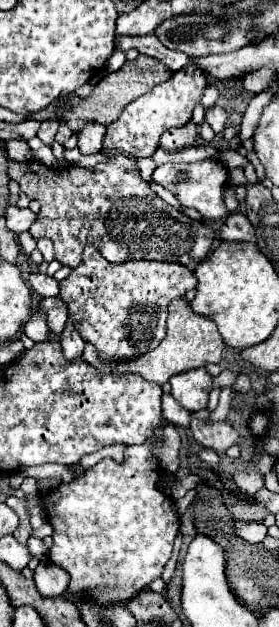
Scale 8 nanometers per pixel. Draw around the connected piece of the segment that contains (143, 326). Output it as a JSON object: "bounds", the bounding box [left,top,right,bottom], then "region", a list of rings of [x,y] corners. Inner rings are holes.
{"bounds":[59,246,197,364],"region":[[[95,246],[83,248],[83,262],[71,270],[71,274],[59,282],[59,296],[67,304],[69,320],[75,324],[77,332],[85,342],[91,342],[97,348],[99,360],[105,364],[129,362],[135,360],[159,346],[165,338],[165,318],[167,306],[171,300],[185,296],[187,290],[197,286],[197,278],[191,270],[175,262],[153,262],[153,260],[129,260],[123,264],[107,262]]]}

